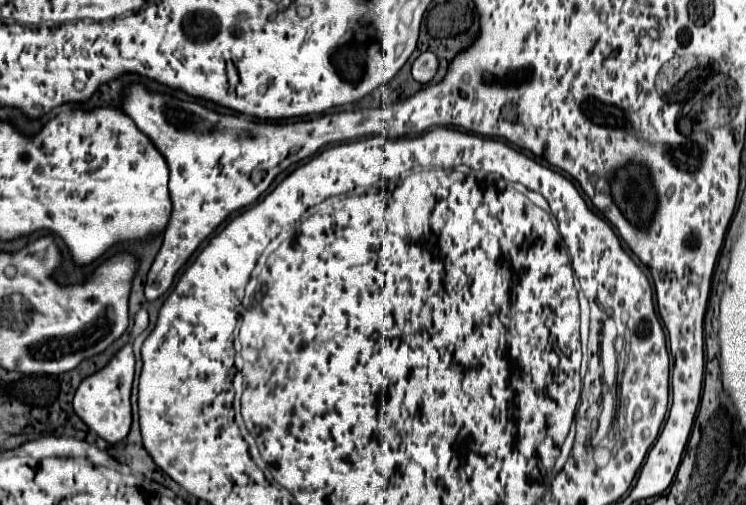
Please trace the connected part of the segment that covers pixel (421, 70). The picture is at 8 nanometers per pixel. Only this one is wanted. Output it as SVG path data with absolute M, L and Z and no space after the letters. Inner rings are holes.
M421 53L413 63L413 79L419 83L429 83L439 69L439 59L435 53Z

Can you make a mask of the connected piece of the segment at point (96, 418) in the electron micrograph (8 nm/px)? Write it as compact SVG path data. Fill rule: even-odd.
M127 343L101 371L81 381L75 397L73 397L73 409L83 419L87 427L91 427L101 439L107 443L119 443L129 435L131 429L131 383L133 383L133 371L135 371L135 357L131 343Z

